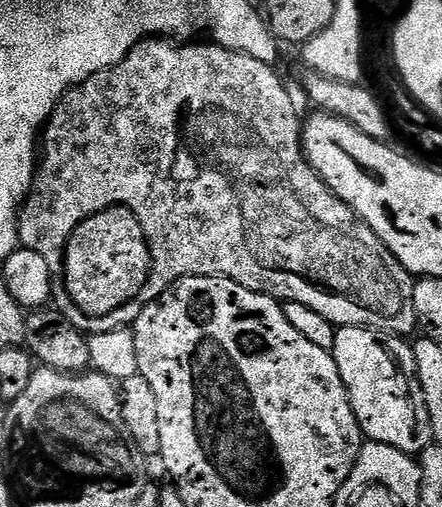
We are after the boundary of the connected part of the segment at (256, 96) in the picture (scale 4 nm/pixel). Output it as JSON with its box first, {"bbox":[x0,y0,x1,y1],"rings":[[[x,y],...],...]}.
{"bbox":[18,38,418,338],"rings":[[[147,38],[141,40],[131,52],[116,65],[115,68],[108,70],[100,70],[96,74],[92,74],[92,78],[88,78],[84,82],[80,82],[74,88],[68,89],[60,98],[60,102],[52,110],[52,114],[46,119],[45,128],[40,132],[40,155],[37,165],[34,170],[34,181],[30,187],[30,193],[26,195],[26,200],[22,203],[18,214],[18,239],[21,247],[39,252],[48,262],[51,270],[57,269],[63,263],[63,252],[66,249],[66,244],[69,241],[70,235],[78,226],[89,216],[95,215],[97,212],[104,211],[105,208],[116,207],[122,205],[128,210],[134,212],[136,218],[143,227],[143,234],[146,235],[147,246],[150,247],[150,272],[144,282],[143,289],[136,294],[134,300],[128,301],[121,309],[107,316],[100,317],[96,320],[96,328],[99,332],[110,332],[114,328],[133,325],[134,319],[142,313],[142,308],[148,306],[156,298],[160,298],[175,282],[182,279],[183,276],[226,276],[230,280],[236,281],[240,286],[244,286],[253,292],[265,292],[267,296],[274,297],[279,302],[289,302],[292,304],[303,304],[308,306],[308,310],[316,310],[316,314],[320,314],[324,318],[328,318],[328,322],[335,326],[344,328],[374,328],[377,332],[388,332],[392,336],[400,336],[403,338],[409,337],[410,331],[415,331],[418,328],[418,319],[416,318],[416,306],[414,305],[414,285],[415,277],[410,275],[407,268],[399,262],[392,254],[392,250],[388,250],[388,246],[384,246],[384,242],[380,242],[380,238],[373,232],[359,216],[355,216],[354,211],[337,196],[328,185],[316,174],[316,170],[306,161],[306,153],[302,150],[302,130],[304,127],[303,121],[298,121],[298,112],[294,109],[294,100],[290,97],[290,92],[286,89],[286,84],[280,77],[274,73],[275,69],[271,65],[260,62],[260,58],[252,58],[243,52],[236,50],[228,50],[222,48],[213,42],[205,42],[206,44],[198,44],[202,42],[182,42],[177,48],[177,43],[171,42],[166,38]]]}

